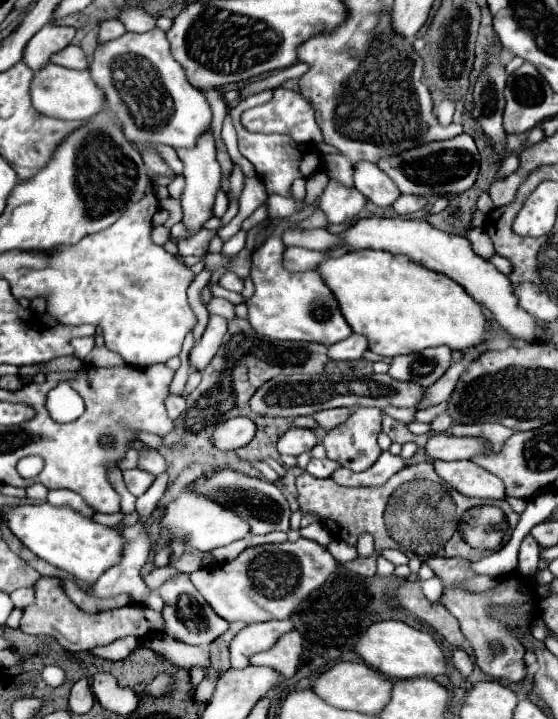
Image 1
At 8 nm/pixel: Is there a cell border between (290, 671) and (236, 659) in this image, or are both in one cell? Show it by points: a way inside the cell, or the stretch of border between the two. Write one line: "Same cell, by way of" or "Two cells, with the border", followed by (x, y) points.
Two cells, with the border (251, 666), (250, 661), (253, 656), (256, 656), (258, 653), (261, 652), (268, 652), (280, 640), (280, 637), (283, 637), (286, 633), (295, 630)

